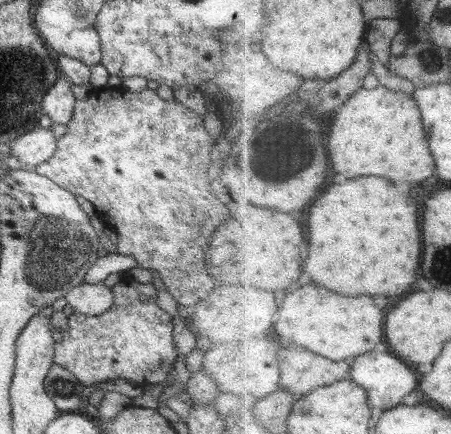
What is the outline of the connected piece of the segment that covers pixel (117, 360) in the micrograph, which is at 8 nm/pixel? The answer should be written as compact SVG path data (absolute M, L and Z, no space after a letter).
M129 273L112 287L113 304L107 312L96 317L83 314L71 314L68 317L69 329L62 332L60 342L55 341L54 362L65 367L84 387L106 380L129 380L136 385L159 384L169 390L175 376L174 366L177 358L177 344L173 337L172 317L157 305L157 289L153 284L135 281Z

